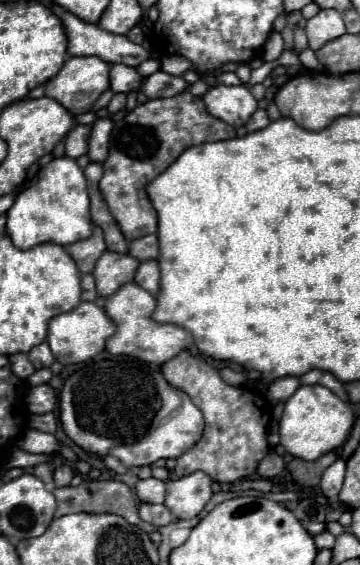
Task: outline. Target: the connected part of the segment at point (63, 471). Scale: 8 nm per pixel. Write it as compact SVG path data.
M62 464L54 470L54 486L68 486L74 476L74 470L68 464Z

